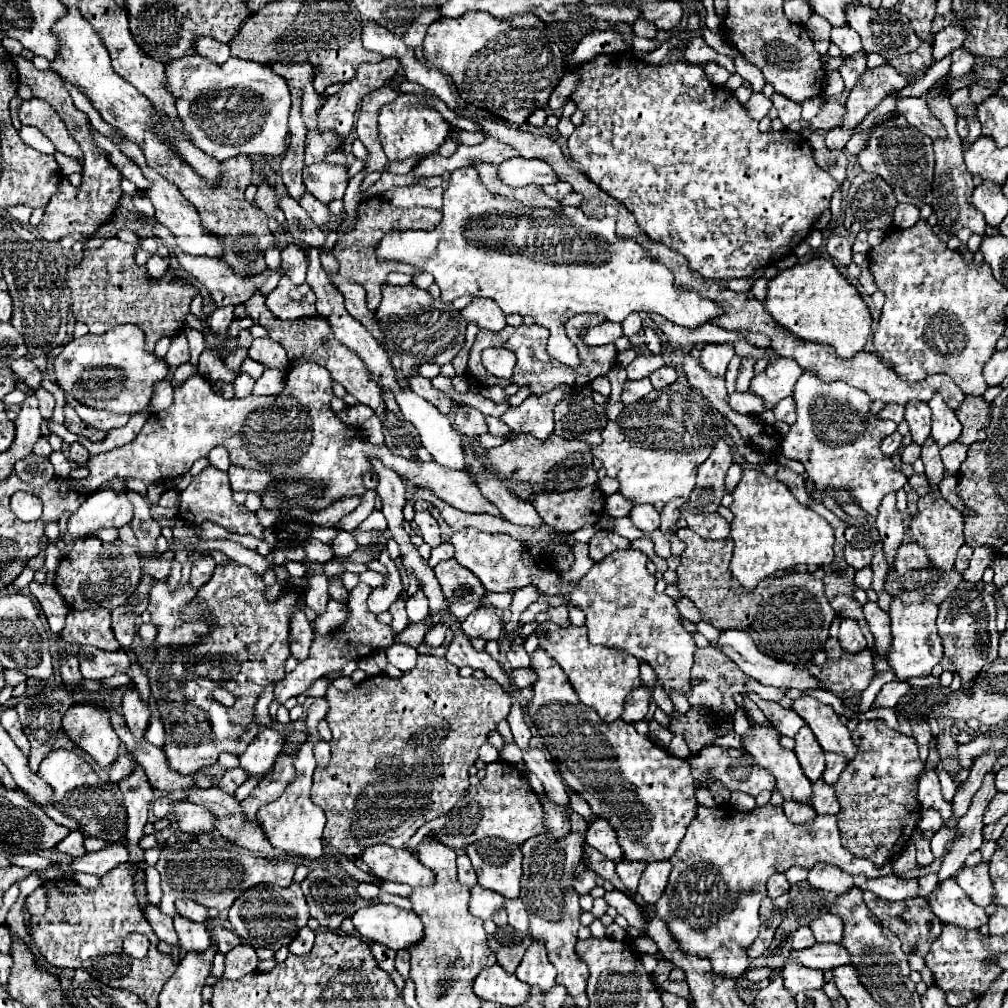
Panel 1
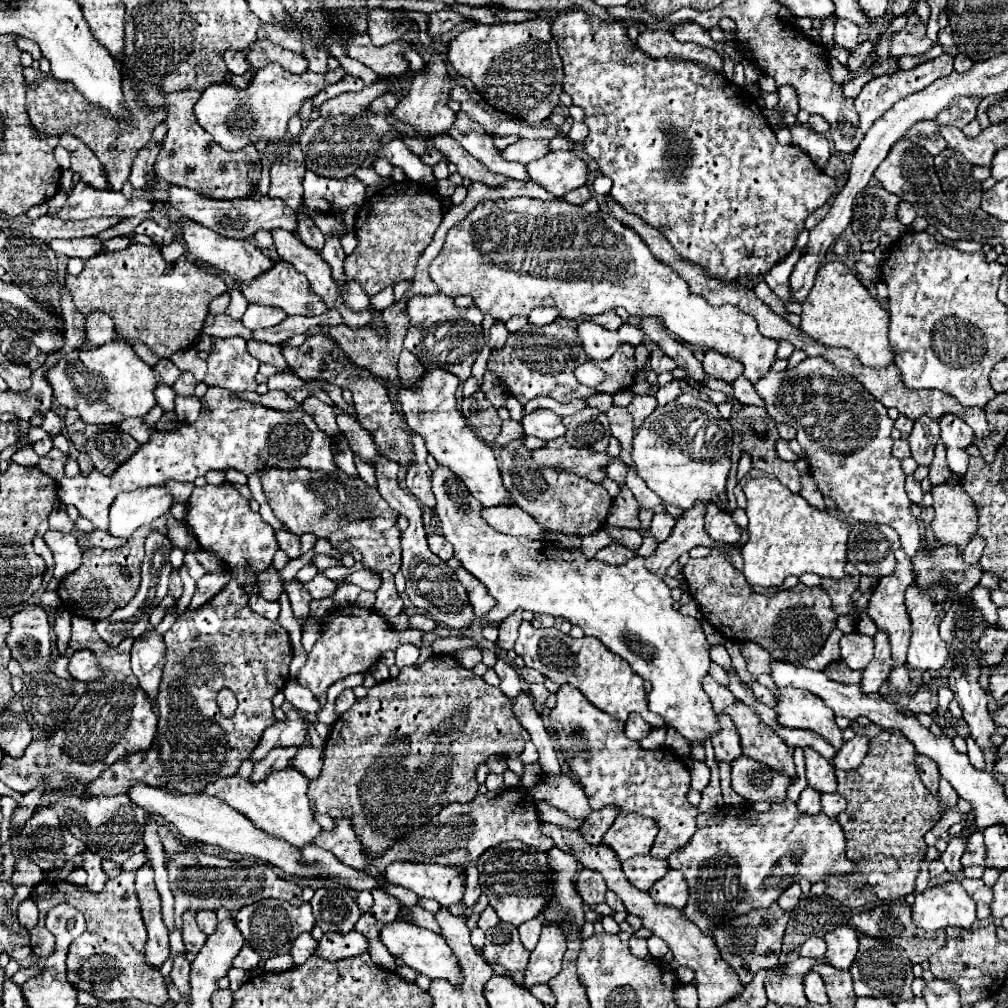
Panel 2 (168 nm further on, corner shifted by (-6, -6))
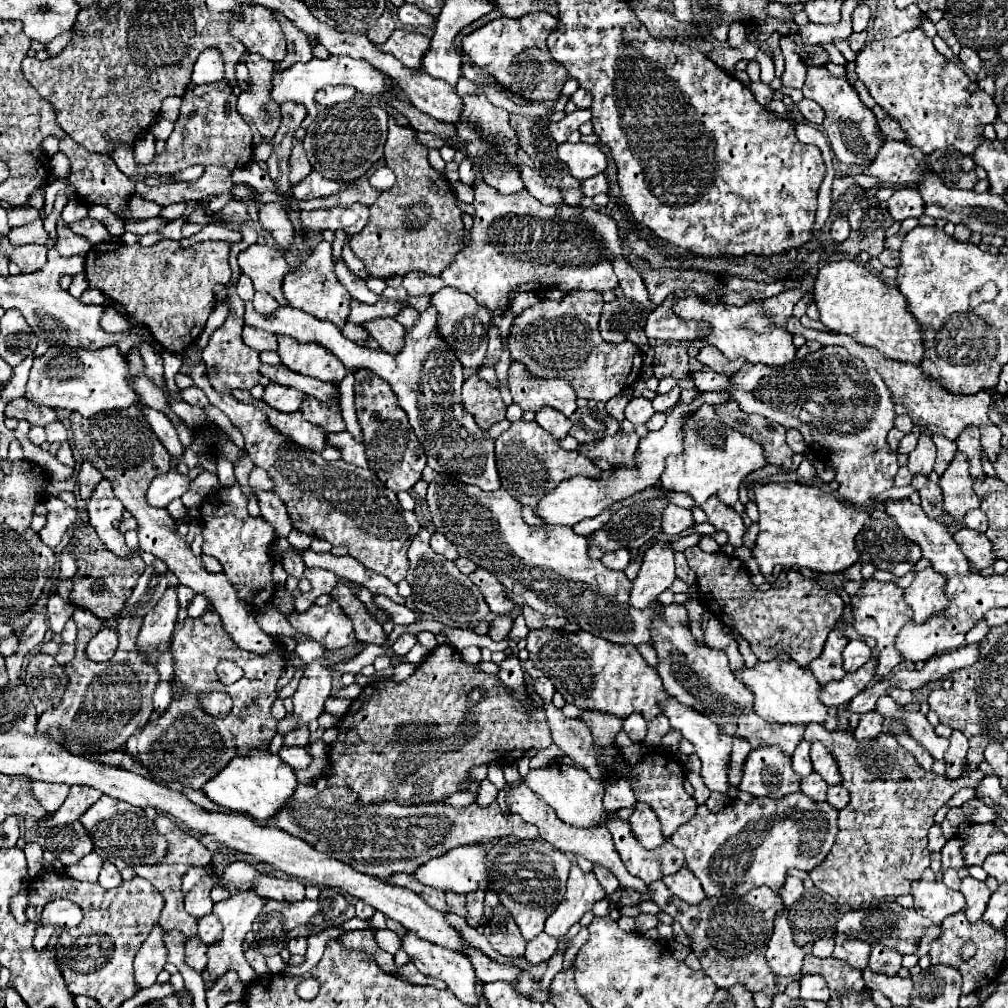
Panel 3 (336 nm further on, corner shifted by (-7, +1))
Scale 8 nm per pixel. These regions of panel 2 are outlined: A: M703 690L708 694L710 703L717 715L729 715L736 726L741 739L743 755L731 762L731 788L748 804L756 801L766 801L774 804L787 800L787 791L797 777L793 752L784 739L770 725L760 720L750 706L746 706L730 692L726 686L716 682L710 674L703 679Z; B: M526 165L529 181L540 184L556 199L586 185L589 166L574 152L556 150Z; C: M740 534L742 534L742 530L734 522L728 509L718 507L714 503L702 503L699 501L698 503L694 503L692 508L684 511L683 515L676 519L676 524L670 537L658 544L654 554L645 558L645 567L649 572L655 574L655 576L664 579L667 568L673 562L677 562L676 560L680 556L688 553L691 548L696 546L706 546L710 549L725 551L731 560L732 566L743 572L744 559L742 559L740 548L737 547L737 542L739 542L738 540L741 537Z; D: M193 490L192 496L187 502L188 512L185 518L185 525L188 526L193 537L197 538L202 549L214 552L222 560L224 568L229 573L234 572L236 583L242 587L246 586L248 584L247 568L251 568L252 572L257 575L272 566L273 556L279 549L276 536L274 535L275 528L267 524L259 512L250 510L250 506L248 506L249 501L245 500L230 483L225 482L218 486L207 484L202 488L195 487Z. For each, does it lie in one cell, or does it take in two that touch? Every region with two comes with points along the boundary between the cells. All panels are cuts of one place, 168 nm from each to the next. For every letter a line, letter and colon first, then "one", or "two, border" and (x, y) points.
A: two, border (743, 755), (765, 763), (783, 772), (793, 780)
B: one
C: two, border (708, 503), (703, 515), (704, 530), (713, 539), (736, 546)
D: one

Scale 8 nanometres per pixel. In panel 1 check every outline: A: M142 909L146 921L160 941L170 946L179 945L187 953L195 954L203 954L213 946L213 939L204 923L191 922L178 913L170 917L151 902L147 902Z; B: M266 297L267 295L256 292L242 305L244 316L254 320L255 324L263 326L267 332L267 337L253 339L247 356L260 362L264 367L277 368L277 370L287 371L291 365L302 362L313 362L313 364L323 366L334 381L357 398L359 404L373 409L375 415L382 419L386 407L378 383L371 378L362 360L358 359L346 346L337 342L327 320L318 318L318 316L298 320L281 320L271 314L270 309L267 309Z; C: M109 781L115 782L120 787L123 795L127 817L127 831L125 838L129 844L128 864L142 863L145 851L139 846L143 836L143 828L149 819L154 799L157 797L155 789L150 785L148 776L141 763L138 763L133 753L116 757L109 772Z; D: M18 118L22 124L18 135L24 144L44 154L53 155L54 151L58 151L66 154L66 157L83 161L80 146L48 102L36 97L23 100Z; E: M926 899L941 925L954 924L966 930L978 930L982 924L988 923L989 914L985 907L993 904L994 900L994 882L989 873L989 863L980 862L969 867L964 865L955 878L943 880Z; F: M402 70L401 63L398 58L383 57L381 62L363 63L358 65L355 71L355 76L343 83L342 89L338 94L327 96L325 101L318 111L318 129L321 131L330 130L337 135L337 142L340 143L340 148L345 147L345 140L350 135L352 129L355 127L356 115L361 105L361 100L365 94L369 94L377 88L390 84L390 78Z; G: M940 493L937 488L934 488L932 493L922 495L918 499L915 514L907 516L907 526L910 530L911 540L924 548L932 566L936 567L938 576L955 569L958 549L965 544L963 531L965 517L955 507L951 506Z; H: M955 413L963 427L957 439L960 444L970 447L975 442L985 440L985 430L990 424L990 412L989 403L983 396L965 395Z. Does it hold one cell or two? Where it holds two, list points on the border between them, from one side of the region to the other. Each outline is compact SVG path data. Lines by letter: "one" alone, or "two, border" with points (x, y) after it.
A: two, border (173, 917), (172, 925), (179, 944)
B: two, border (267, 337), (273, 338), (282, 346), (291, 364)
C: two, border (127, 754), (133, 763), (132, 770), (116, 782)
D: two, border (22, 125), (26, 124), (37, 127), (51, 141), (56, 150)
E: two, border (955, 878), (955, 882), (966, 895), (972, 901), (984, 907)
F: one
G: one
H: one

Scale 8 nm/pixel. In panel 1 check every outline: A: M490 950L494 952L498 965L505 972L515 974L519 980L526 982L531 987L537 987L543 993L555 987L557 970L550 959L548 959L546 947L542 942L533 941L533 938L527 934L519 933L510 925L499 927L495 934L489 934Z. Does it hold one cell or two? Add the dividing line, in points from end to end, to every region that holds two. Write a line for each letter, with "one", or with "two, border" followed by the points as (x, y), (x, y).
A: two, border (533, 941), (521, 957), (515, 968), (515, 973)

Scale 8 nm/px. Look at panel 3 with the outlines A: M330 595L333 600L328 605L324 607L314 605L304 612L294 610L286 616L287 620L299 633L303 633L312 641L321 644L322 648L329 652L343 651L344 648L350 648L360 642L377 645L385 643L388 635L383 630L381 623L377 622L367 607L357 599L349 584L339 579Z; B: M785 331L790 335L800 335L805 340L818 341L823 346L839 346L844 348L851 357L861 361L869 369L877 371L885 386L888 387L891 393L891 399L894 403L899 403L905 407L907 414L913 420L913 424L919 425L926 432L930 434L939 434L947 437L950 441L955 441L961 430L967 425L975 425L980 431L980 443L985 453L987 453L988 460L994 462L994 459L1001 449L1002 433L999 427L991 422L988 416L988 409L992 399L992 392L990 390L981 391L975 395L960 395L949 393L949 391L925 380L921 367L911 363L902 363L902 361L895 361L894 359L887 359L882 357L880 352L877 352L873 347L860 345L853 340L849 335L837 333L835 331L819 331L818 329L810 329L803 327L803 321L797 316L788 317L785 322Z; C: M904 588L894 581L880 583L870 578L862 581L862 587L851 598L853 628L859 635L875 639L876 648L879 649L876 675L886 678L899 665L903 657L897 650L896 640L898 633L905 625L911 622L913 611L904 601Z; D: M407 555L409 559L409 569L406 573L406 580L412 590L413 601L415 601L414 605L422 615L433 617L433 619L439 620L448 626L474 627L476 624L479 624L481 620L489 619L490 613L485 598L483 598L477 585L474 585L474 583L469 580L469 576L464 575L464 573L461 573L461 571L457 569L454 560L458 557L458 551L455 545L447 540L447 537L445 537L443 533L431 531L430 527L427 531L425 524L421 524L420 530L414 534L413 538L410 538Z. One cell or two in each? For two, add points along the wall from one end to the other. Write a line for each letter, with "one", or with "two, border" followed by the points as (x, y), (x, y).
A: two, border (333, 600), (350, 619), (354, 635), (360, 641)
B: one
C: one
D: two, border (432, 531), (429, 537), (430, 546), (437, 553), (453, 561)

